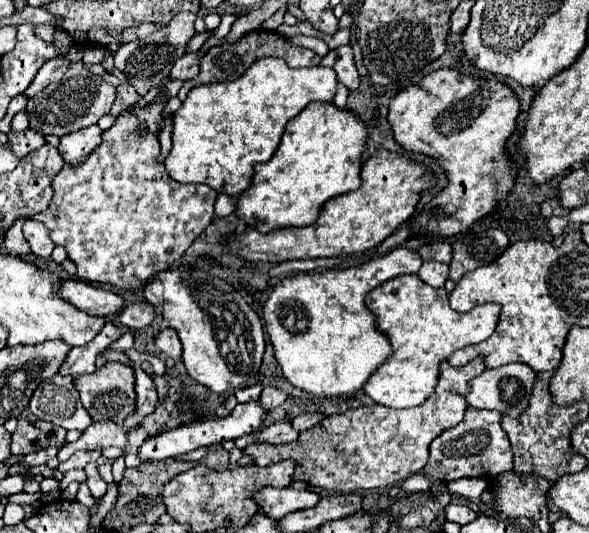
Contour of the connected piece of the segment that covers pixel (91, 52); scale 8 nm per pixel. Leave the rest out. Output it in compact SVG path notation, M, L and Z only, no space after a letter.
M88 46L84 51L82 61L88 64L101 64L104 60L104 52L96 47Z

